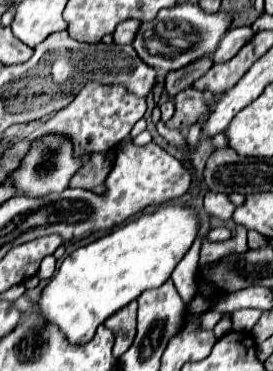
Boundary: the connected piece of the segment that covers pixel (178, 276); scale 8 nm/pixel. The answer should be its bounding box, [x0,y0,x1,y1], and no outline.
[171,237,203,305]

